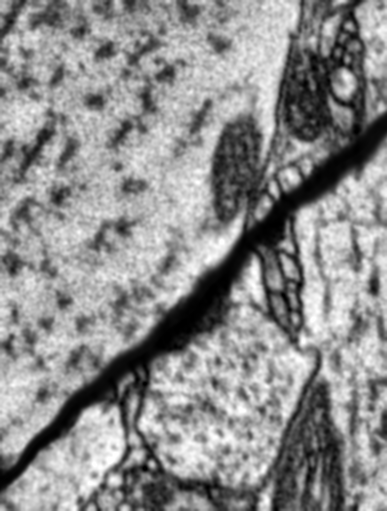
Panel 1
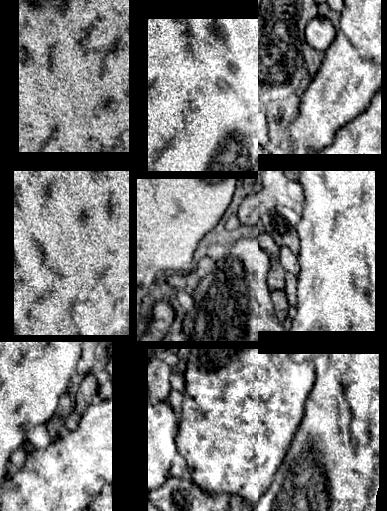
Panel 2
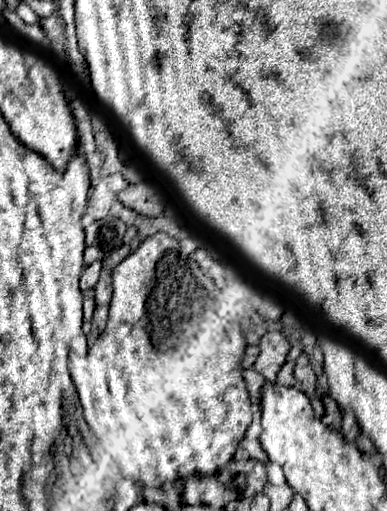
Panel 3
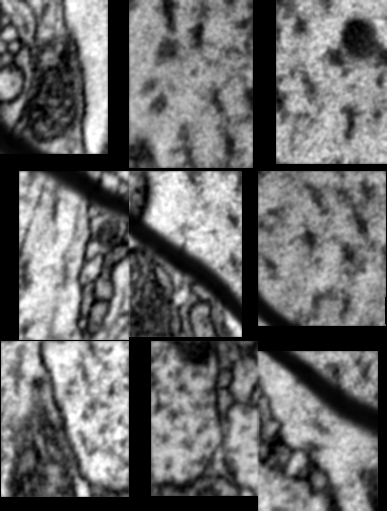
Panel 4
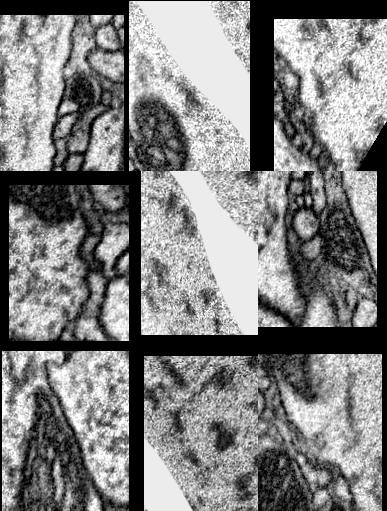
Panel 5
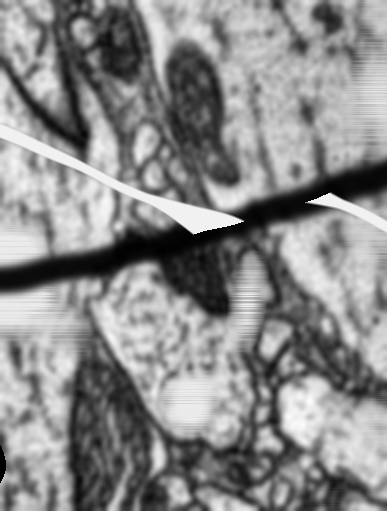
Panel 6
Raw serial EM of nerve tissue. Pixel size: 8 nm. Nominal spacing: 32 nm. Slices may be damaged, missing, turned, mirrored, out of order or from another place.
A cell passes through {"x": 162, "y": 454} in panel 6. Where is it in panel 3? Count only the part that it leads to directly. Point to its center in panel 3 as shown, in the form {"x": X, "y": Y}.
{"x": 127, "y": 497}

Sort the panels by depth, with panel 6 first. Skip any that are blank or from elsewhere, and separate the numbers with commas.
6, 5, 1, 3, 4, 2

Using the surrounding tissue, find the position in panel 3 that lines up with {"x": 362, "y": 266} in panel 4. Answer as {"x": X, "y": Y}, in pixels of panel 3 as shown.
{"x": 382, "y": 248}

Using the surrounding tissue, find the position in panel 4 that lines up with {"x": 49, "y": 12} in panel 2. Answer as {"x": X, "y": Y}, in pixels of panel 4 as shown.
{"x": 357, "y": 75}

